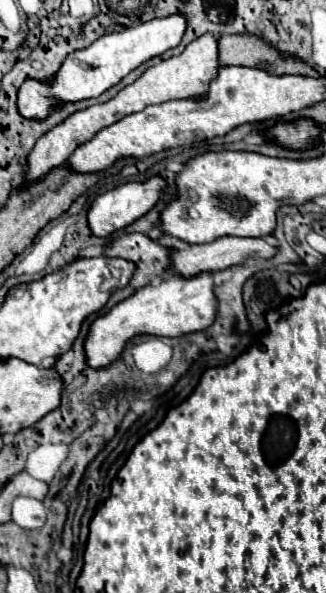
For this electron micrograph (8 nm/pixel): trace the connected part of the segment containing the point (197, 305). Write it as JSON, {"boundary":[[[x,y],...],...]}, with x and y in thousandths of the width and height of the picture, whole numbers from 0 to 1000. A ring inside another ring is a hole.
{"boundary":[[[518,459],[482,482],[439,482],[402,503],[365,509],[334,530],[298,536],[279,546],[273,567],[261,573],[267,614],[279,621],[334,617],[365,604],[383,577],[420,563],[469,563],[469,567],[561,567],[586,560],[629,556],[653,546],[666,533],[666,503],[660,503],[660,476],[653,459],[610,459],[586,469]]]}

